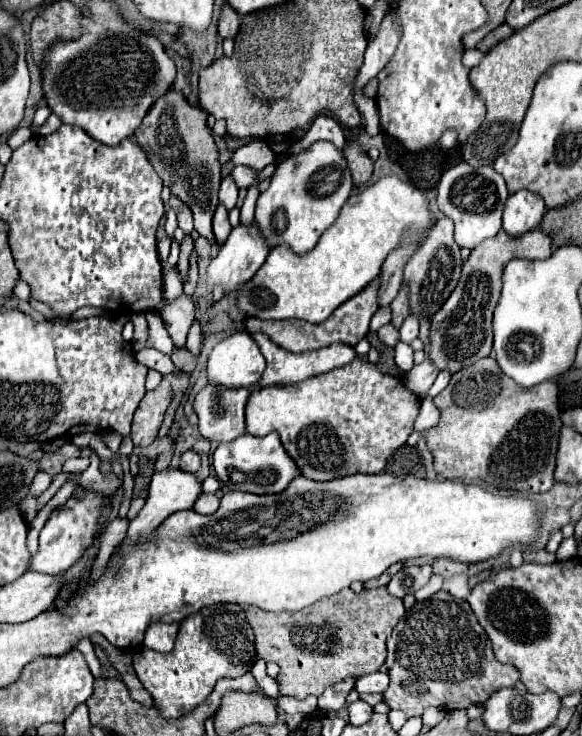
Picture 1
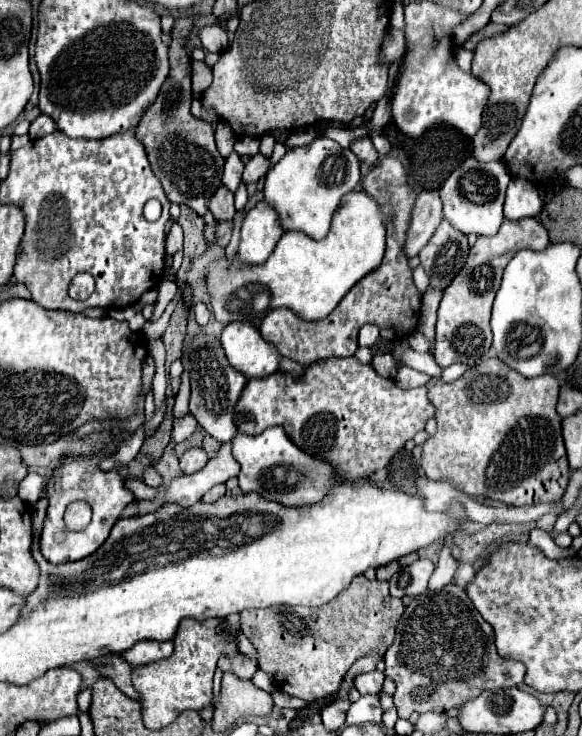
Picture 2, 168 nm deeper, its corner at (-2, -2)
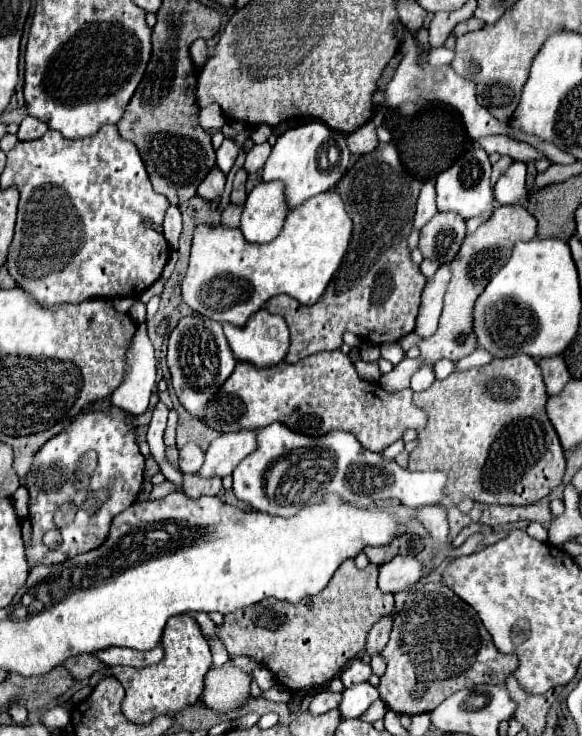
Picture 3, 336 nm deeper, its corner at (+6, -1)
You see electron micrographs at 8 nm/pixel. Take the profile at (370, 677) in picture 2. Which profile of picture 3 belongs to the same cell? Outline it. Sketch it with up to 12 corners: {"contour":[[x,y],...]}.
{"contour":[[353,660],[343,672],[341,682],[355,686],[367,682],[371,666]]}

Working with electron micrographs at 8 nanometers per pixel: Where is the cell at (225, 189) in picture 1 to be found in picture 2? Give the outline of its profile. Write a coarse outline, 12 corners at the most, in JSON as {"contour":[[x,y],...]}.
{"contour":[[233,151],[225,161],[223,185],[237,191],[243,161]]}

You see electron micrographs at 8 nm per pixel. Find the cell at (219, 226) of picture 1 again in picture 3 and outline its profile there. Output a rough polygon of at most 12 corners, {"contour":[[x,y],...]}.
{"contour":[[219,168],[207,174],[197,194],[207,202],[221,198],[225,176]]}

